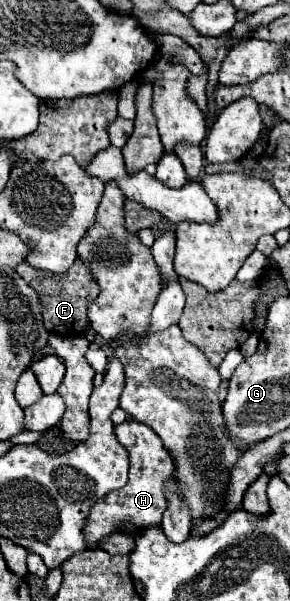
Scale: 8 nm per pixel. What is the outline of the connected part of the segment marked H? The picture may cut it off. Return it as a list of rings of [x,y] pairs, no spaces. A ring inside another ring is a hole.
[[[126,419],[124,423],[120,423],[116,427],[116,437],[130,453],[130,479],[128,479],[126,487],[108,493],[104,499],[100,499],[92,507],[86,529],[84,529],[88,547],[98,547],[102,537],[108,537],[114,531],[120,531],[120,525],[126,521],[132,521],[140,529],[150,527],[150,525],[160,525],[162,513],[166,509],[164,483],[174,471],[174,461],[172,461],[170,453],[164,449],[160,437],[148,425],[144,425],[136,419]]]

